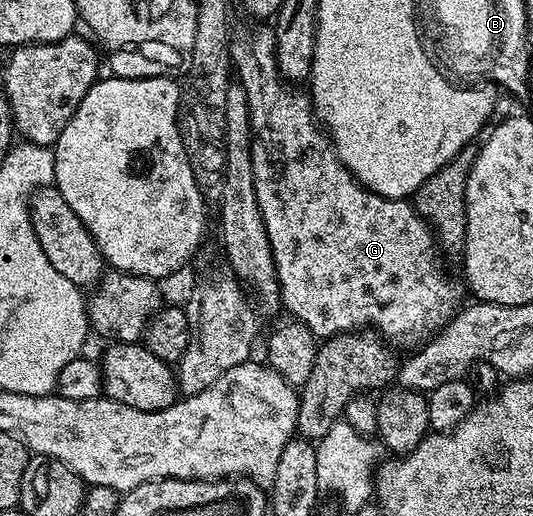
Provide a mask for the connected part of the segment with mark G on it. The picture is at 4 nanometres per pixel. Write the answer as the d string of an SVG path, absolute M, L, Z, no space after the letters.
M252 24L256 26L240 26L231 31L230 41L228 44L228 53L232 56L232 65L235 73L240 73L239 81L242 83L244 90L248 93L248 107L250 108L250 124L252 125L252 159L254 160L254 192L258 196L258 208L262 212L262 220L266 224L266 236L270 236L270 252L274 256L274 268L276 269L276 275L278 276L278 284L280 285L280 305L286 311L289 310L292 313L291 317L295 321L305 325L306 328L313 333L313 336L317 340L327 340L329 338L335 338L337 334L345 332L360 332L365 328L371 328L375 333L379 334L385 342L391 344L393 347L401 348L400 346L412 346L408 348L419 348L424 345L430 338L433 337L437 332L444 329L445 326L451 322L452 317L457 314L457 311L461 309L462 301L460 302L460 286L456 282L451 282L448 279L448 274L444 271L445 259L442 257L441 251L438 249L436 244L436 236L432 233L431 226L427 222L423 222L420 219L419 212L416 211L416 207L412 205L411 201L402 198L383 198L378 196L372 190L367 190L365 186L356 180L356 177L350 173L349 170L343 166L340 162L340 157L337 156L335 150L332 149L332 140L328 137L323 125L318 121L314 107L312 105L311 97L307 93L304 94L303 89L297 88L291 82L285 82L280 76L279 70L276 68L276 32L271 25L268 24Z

